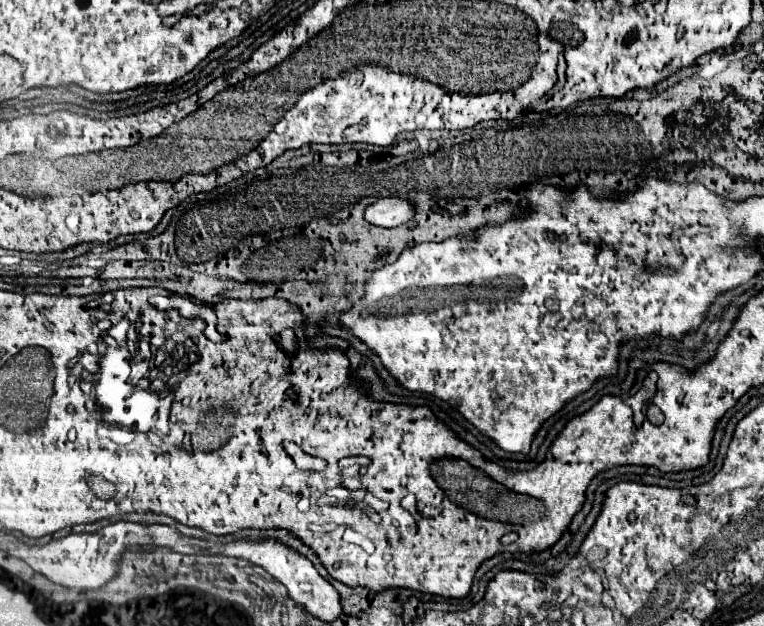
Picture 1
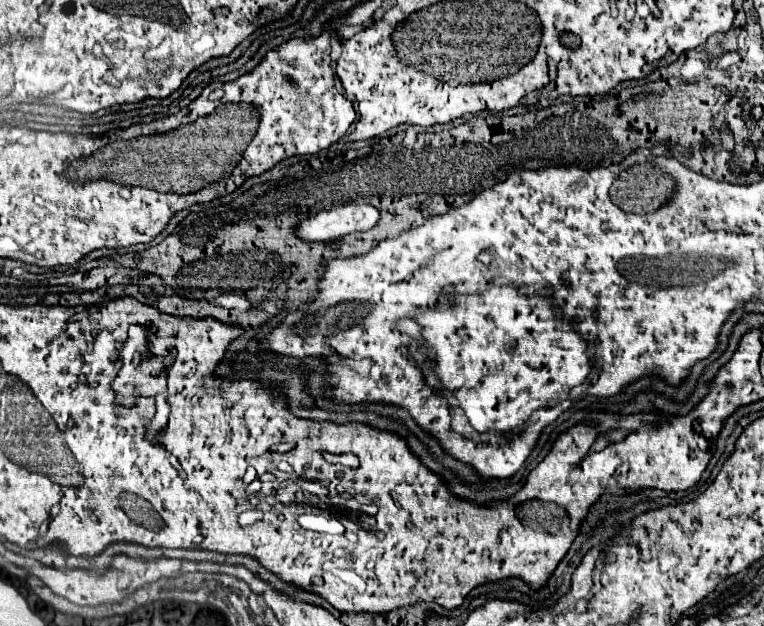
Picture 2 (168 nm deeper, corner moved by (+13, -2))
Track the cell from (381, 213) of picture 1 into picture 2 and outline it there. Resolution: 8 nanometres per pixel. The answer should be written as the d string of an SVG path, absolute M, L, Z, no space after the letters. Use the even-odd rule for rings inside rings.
M340 204L328 210L318 210L314 216L298 222L294 236L304 242L330 242L352 232L374 228L378 218L378 210L370 204Z

